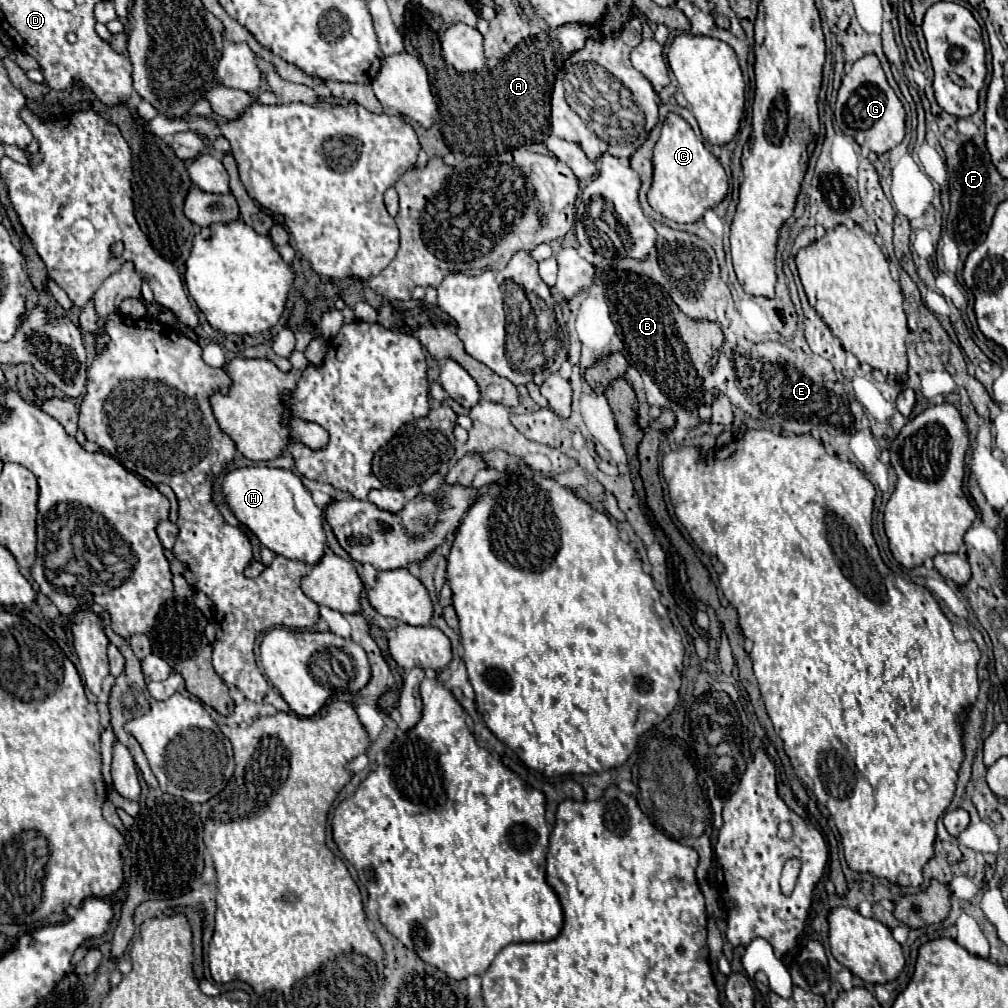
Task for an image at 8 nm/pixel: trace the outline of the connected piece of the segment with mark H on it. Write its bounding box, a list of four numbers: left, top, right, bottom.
[222,466,326,566]

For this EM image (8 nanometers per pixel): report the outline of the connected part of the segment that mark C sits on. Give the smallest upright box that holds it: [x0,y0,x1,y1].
[648,112,728,222]

